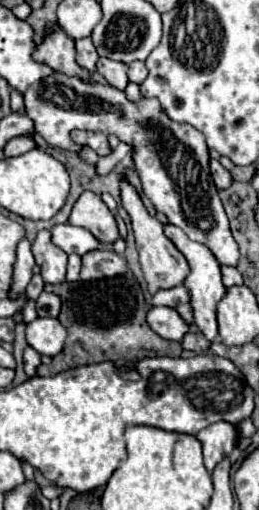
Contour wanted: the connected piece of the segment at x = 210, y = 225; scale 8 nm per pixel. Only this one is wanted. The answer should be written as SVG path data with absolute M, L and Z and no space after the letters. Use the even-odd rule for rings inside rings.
M54 72L24 92L24 108L26 116L34 122L34 130L50 146L68 148L74 152L80 150L80 146L74 146L70 140L70 130L96 130L108 136L116 134L122 142L128 142L134 148L134 162L144 186L144 194L152 200L156 210L162 212L170 224L182 228L190 240L208 246L220 264L238 264L238 244L232 238L226 212L208 172L210 156L204 134L188 124L178 124L166 118L156 98L142 98L140 104L128 104L124 92L112 86L82 82L78 78ZM166 132L170 134L170 140L164 138ZM170 144L178 144L178 176L172 176L170 166L164 160L164 156L168 156Z

